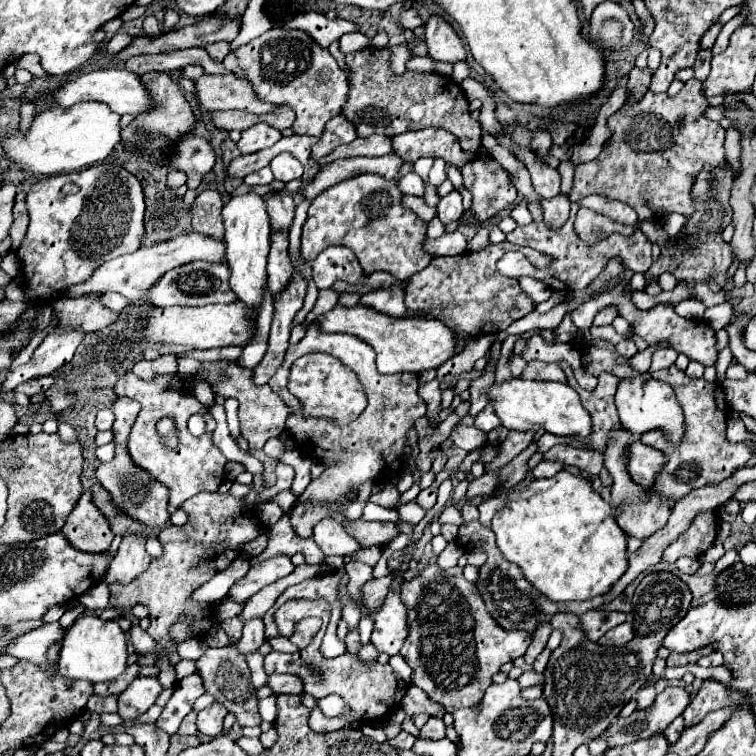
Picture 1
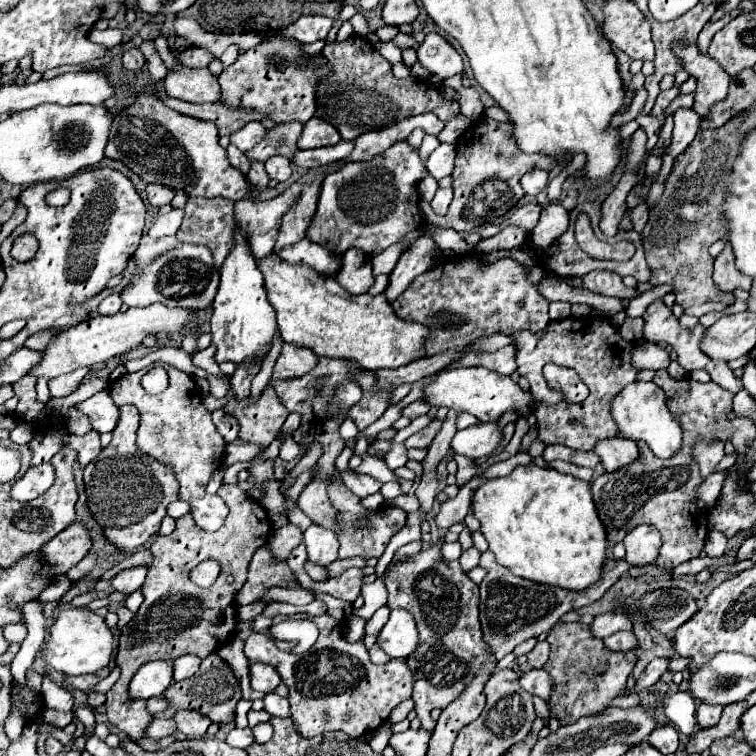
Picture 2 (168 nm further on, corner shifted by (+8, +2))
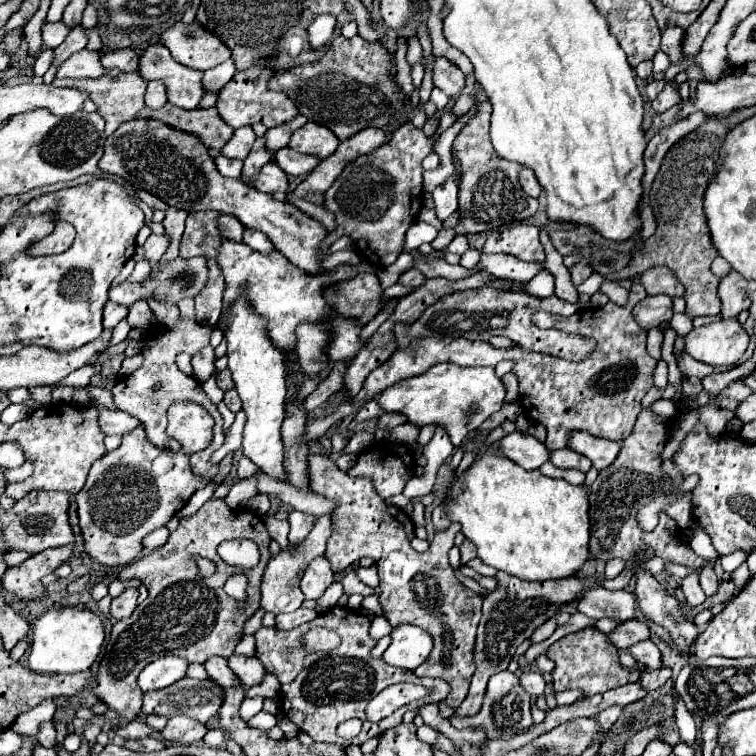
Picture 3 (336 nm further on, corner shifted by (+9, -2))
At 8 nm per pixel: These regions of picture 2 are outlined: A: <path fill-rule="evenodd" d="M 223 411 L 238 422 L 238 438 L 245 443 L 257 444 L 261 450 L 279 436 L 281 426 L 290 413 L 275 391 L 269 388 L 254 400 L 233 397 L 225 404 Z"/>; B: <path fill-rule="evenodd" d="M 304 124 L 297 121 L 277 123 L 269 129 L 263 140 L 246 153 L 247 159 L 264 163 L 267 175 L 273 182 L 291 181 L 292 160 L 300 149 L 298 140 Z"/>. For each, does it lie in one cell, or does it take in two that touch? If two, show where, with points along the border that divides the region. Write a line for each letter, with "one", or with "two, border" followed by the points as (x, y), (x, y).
A: one
B: two, border (291, 161), (283, 155), (276, 154), (271, 155), (263, 162)

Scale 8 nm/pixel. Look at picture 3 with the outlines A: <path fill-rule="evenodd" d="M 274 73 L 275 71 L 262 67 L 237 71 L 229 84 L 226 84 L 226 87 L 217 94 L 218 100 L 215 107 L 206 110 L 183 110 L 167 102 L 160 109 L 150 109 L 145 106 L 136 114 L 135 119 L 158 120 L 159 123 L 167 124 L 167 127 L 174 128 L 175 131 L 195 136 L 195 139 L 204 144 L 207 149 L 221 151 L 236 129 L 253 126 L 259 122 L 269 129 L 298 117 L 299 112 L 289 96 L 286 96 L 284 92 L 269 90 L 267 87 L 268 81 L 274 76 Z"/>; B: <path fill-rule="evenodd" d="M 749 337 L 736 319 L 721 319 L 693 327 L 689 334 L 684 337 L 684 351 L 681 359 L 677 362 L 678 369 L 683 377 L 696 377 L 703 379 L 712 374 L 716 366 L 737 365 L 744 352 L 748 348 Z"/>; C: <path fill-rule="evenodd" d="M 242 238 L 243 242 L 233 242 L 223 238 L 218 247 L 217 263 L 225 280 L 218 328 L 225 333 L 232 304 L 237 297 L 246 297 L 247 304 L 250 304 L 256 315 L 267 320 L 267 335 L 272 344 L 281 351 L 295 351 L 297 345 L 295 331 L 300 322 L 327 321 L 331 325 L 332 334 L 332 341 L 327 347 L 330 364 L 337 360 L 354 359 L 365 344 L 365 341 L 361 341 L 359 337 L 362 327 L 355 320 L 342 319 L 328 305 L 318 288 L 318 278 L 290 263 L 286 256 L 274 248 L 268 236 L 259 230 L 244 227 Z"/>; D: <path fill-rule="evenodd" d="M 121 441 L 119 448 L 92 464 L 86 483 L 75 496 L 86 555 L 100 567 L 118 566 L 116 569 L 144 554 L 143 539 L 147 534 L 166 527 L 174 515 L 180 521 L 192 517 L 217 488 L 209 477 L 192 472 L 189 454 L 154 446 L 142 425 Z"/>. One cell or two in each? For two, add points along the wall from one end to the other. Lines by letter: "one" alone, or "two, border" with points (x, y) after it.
A: two, border (216, 107), (219, 117), (233, 130)
B: two, border (683, 351), (696, 360), (713, 367)
C: two, border (242, 243), (261, 252), (270, 252), (275, 249)
D: two, border (211, 481), (201, 487), (174, 514)

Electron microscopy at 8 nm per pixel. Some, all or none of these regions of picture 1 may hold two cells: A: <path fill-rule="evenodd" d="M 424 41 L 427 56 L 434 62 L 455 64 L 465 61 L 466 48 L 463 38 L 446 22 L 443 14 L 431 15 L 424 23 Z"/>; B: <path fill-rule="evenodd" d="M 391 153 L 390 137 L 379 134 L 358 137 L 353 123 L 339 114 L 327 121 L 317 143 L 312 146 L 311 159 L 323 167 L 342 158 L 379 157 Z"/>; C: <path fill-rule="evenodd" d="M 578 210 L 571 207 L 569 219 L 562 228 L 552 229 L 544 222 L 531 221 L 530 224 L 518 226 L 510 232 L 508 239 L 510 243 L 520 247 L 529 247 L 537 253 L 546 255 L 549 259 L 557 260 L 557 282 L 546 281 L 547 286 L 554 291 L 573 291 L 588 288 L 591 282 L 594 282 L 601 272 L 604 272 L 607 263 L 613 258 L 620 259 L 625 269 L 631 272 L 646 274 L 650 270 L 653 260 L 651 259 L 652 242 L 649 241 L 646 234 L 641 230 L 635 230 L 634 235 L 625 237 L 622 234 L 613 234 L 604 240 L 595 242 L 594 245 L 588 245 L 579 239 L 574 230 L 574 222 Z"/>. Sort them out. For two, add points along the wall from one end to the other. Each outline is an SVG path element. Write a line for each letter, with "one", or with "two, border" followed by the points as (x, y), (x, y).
A: one
B: two, border (358, 137), (355, 137), (349, 143), (339, 145), (318, 161)
C: one

